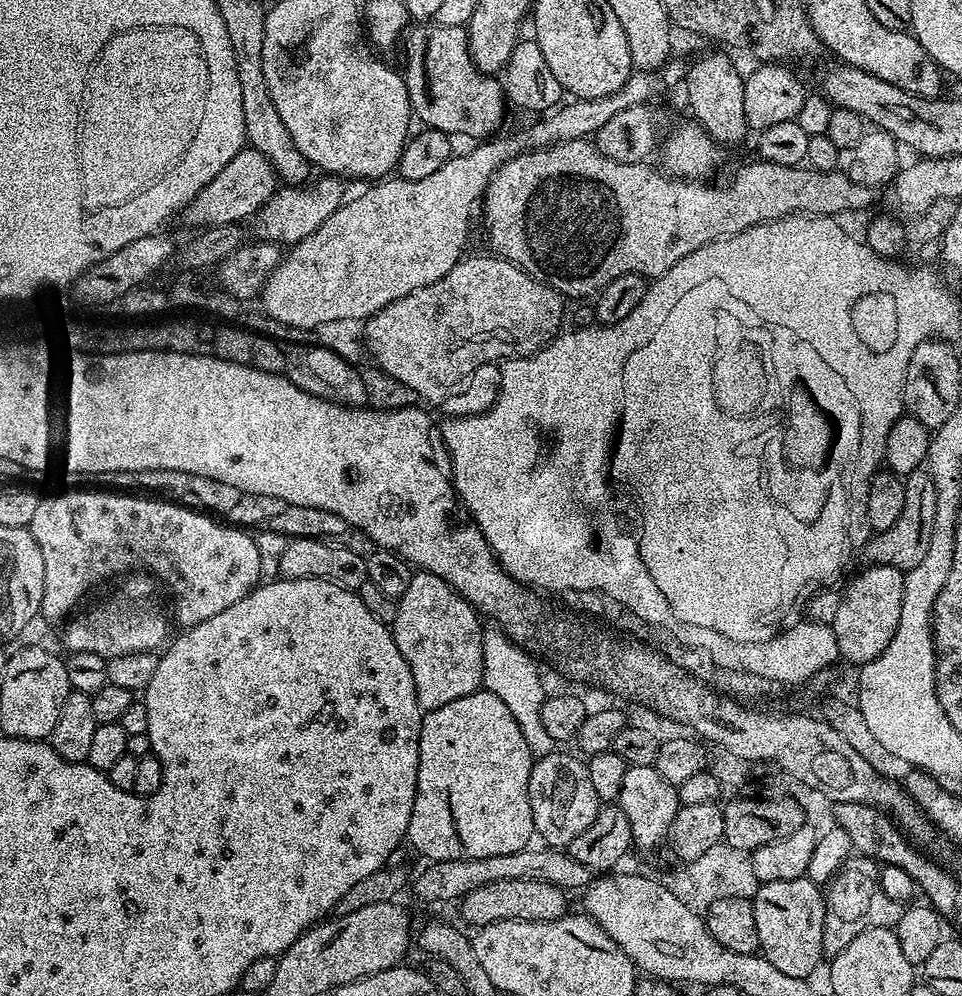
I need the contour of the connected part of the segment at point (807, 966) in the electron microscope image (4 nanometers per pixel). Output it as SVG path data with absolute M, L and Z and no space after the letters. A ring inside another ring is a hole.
M803 876L790 882L761 884L751 899L754 926L758 926L759 951L782 974L799 980L811 977L816 963L822 960L822 934L826 931L826 905L822 888Z

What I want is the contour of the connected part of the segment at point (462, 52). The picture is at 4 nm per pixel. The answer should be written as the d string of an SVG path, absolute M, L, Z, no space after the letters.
M433 24L411 29L412 36L424 40L424 56L412 52L404 60L402 72L409 81L415 82L414 88L420 91L414 100L414 116L421 125L442 130L449 137L473 136L480 142L492 138L501 131L504 124L504 104L506 97L501 81L495 75L477 72L468 53L468 29L459 24Z

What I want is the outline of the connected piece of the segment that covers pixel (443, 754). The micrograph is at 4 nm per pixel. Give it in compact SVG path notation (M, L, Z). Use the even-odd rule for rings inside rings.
M481 690L474 694L466 694L466 698L457 698L455 702L446 702L446 706L438 706L434 710L424 712L420 722L420 761L418 762L418 778L416 779L416 797L414 810L410 814L407 843L412 843L416 852L425 856L425 861L461 860L462 858L494 858L498 854L514 854L518 850L529 847L533 843L536 827L530 810L530 770L534 757L530 746L526 746L526 738L522 738L522 730L518 722L514 722L514 714L506 710L502 698Z

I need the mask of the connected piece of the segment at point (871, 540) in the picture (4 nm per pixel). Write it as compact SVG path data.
M927 467L919 468L903 477L906 490L906 502L902 506L902 515L898 522L890 526L890 530L869 535L864 548L865 561L868 564L881 564L882 566L894 566L905 574L914 566L926 558L926 549L930 542L936 538L936 519L934 514L938 511L938 490L932 480L932 473Z

